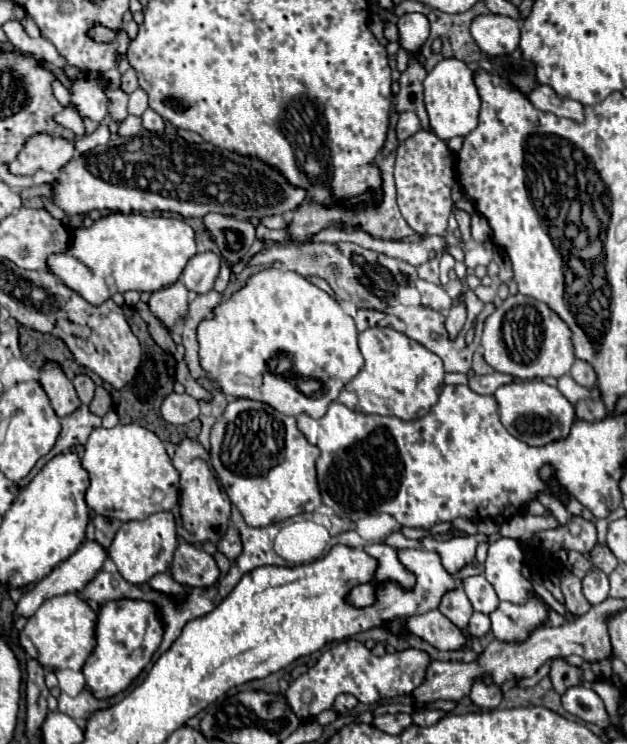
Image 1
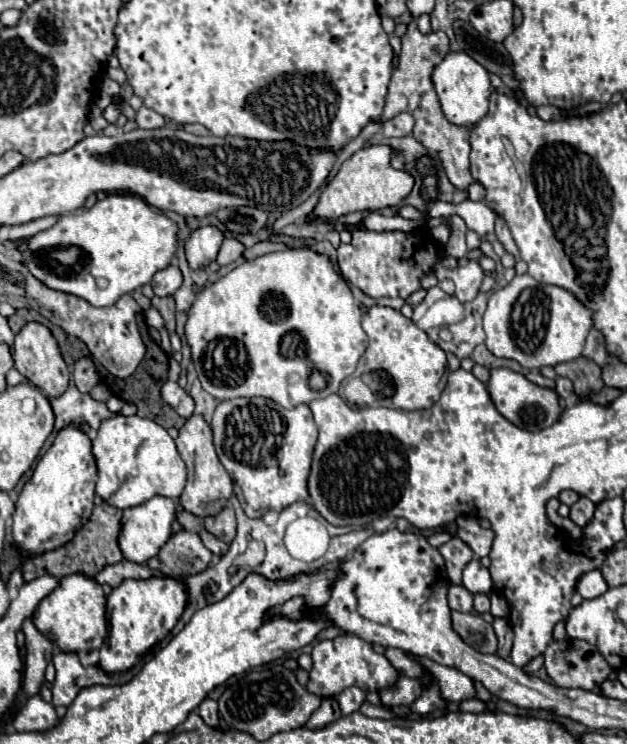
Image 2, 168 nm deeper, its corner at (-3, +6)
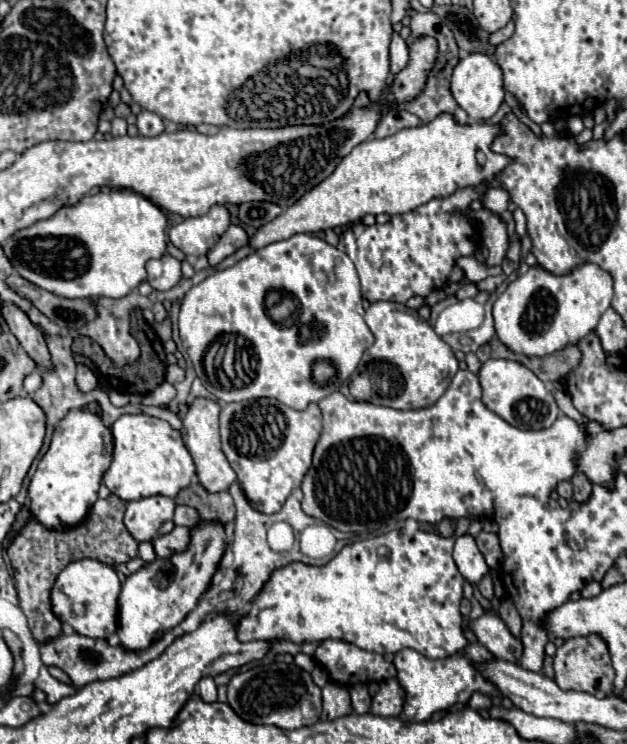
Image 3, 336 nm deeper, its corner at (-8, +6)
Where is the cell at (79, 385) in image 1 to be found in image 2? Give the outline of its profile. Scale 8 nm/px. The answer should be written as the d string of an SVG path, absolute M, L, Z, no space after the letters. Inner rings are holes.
M81 358L81 360L75 362L73 380L75 380L75 386L79 388L79 392L91 392L91 388L93 388L93 386L97 384L97 380L99 380L97 370L95 370L91 358Z

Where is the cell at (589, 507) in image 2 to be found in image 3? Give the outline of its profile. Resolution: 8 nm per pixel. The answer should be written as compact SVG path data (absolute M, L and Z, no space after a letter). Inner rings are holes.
M576 474L572 478L572 486L574 486L574 500L584 504L590 498L590 494L592 494L592 484L586 480L586 476Z

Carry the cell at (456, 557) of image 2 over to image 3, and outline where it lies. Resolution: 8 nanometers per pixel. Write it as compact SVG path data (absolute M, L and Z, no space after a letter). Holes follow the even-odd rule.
M464 582L463 595L470 600L472 606L470 614L464 616L464 622L462 622L464 634L468 636L468 640L472 640L472 648L468 648L468 652L464 656L430 660L412 648L404 648L404 650L394 654L394 666L398 670L398 680L400 680L402 688L406 690L406 704L404 704L404 710L400 714L402 720L426 720L434 712L446 710L452 704L458 704L458 702L468 704L468 698L472 696L472 692L482 692L486 696L498 696L496 688L492 688L492 684L488 684L488 680L484 680L480 676L480 672L476 672L476 668L472 668L472 664L476 660L488 660L488 656L492 656L484 646L478 644L476 636L472 636L472 632L468 630L468 620L484 614L482 606L473 596L473 588L474 586L470 582Z

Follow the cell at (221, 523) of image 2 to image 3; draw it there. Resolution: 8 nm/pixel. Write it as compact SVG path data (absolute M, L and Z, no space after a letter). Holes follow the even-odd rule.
M196 480L188 488L184 488L184 492L174 498L174 502L196 508L206 522L218 522L222 526L228 526L236 518L236 508L228 492L204 492L204 488L200 488Z

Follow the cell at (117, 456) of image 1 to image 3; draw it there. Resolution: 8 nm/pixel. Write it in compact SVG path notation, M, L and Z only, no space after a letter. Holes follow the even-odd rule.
M124 414L112 424L110 430L114 438L114 452L112 464L104 474L104 484L124 502L156 494L176 498L182 488L188 488L192 484L196 476L192 456L184 446L180 432L174 430L168 422L144 414Z

